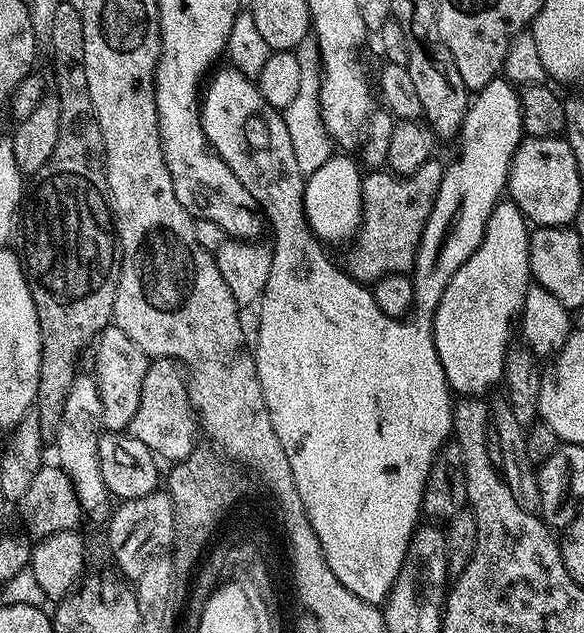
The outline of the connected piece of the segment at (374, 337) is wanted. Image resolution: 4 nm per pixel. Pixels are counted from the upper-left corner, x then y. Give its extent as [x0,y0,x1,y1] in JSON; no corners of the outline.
[199,66,524,606]

